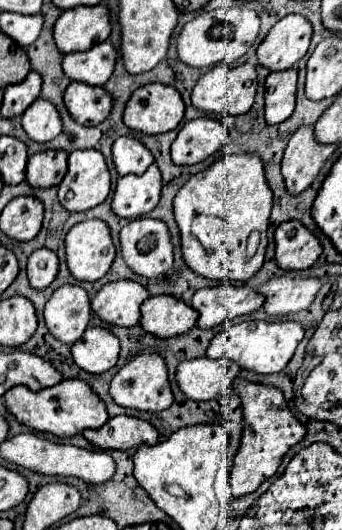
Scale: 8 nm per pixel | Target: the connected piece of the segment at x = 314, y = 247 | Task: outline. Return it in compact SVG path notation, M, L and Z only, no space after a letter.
M289 220L275 230L275 260L283 270L305 270L321 256L319 238L299 220Z

